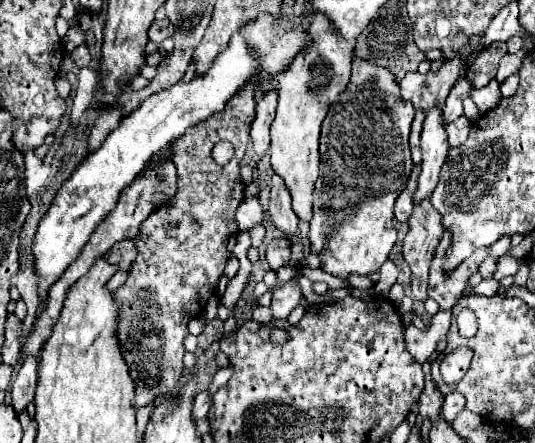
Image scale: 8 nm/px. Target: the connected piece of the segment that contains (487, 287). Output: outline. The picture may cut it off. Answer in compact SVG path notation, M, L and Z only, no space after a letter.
M486 280L473 288L473 294L482 294L485 296L495 295L500 289L500 284L496 280Z

